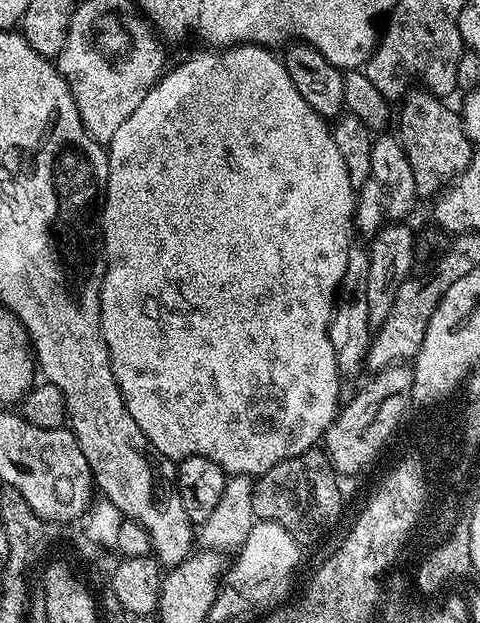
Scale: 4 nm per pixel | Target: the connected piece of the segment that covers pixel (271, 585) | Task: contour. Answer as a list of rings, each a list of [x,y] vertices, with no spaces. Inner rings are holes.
[[[256,520],[249,536],[235,553],[236,561],[231,561],[226,572],[227,587],[238,590],[249,605],[270,604],[280,600],[288,592],[292,584],[292,575],[300,564],[300,541],[286,530],[286,526],[278,526],[273,520]]]

